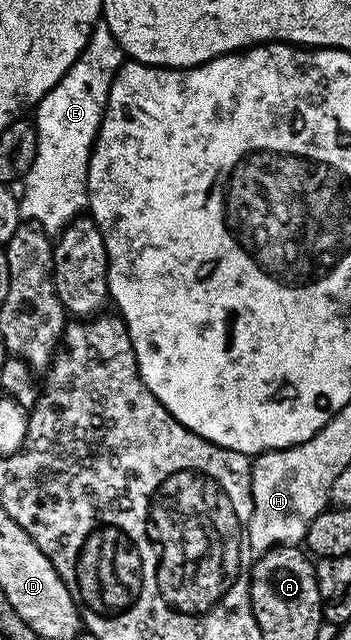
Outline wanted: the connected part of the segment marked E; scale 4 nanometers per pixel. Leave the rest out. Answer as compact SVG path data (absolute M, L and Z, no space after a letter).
M101 21L86 41L86 49L78 53L78 61L66 69L58 85L54 85L54 89L50 89L33 110L18 113L16 120L31 128L35 139L30 172L32 213L28 217L41 224L50 235L59 232L88 206L89 157L92 156L110 85L125 62L124 50L118 45L114 33L110 33L108 26Z

